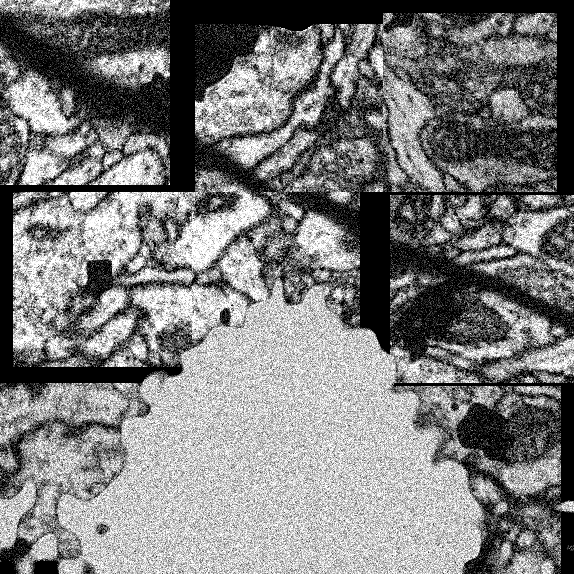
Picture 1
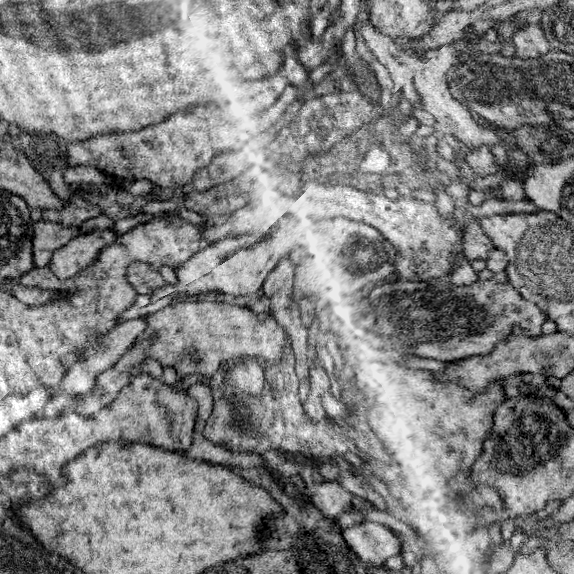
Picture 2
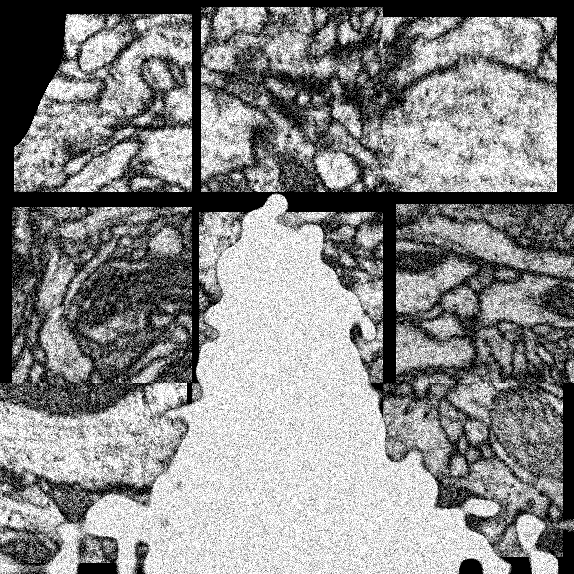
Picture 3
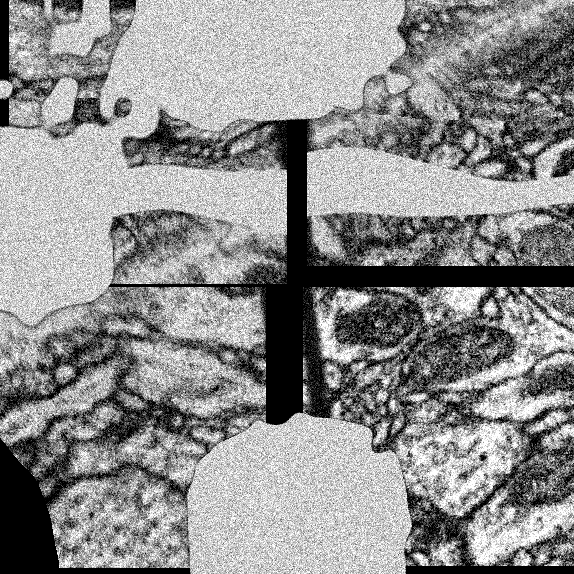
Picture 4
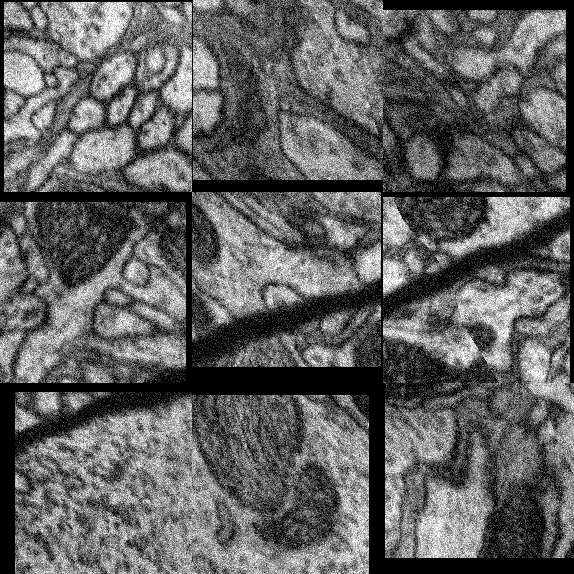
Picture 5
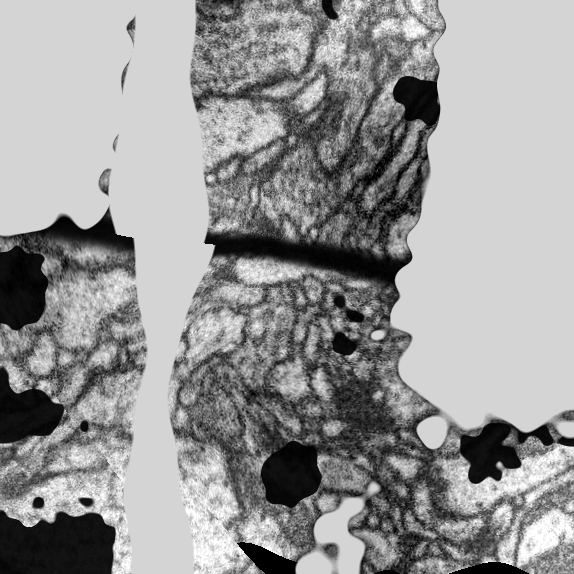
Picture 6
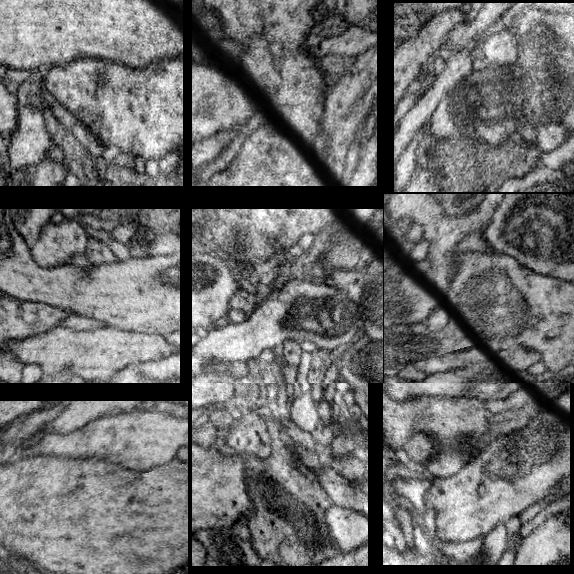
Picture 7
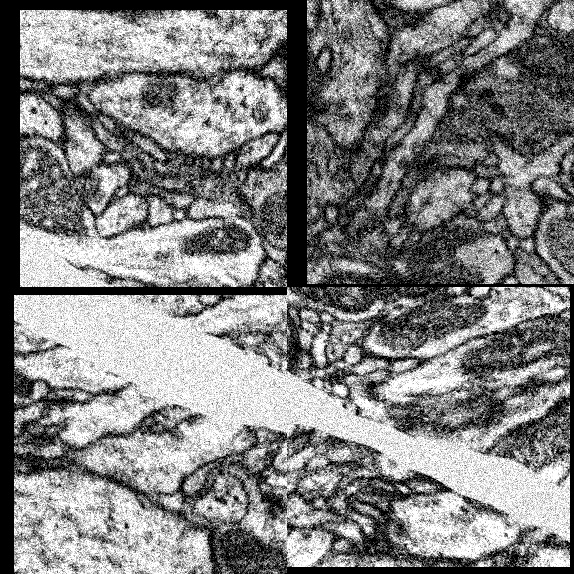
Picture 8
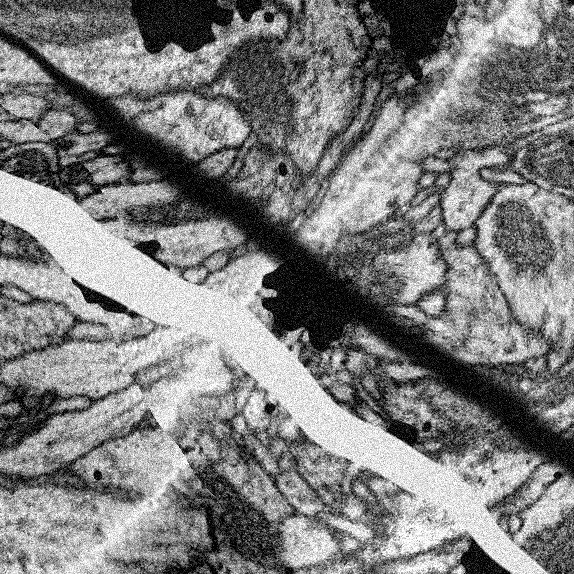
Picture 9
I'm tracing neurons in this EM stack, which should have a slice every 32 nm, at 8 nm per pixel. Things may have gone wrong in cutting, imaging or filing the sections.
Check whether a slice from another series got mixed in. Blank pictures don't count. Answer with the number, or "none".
5

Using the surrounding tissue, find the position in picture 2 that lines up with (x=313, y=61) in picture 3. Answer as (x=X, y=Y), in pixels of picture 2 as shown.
(x=306, y=432)

